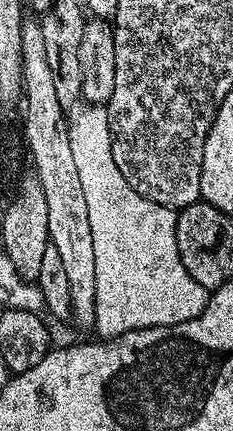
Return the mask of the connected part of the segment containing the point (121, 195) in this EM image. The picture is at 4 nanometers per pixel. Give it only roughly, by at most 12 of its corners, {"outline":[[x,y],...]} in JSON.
{"outline":[[106,109],[67,131],[93,227],[94,333],[196,318],[176,211],[113,160]]}

